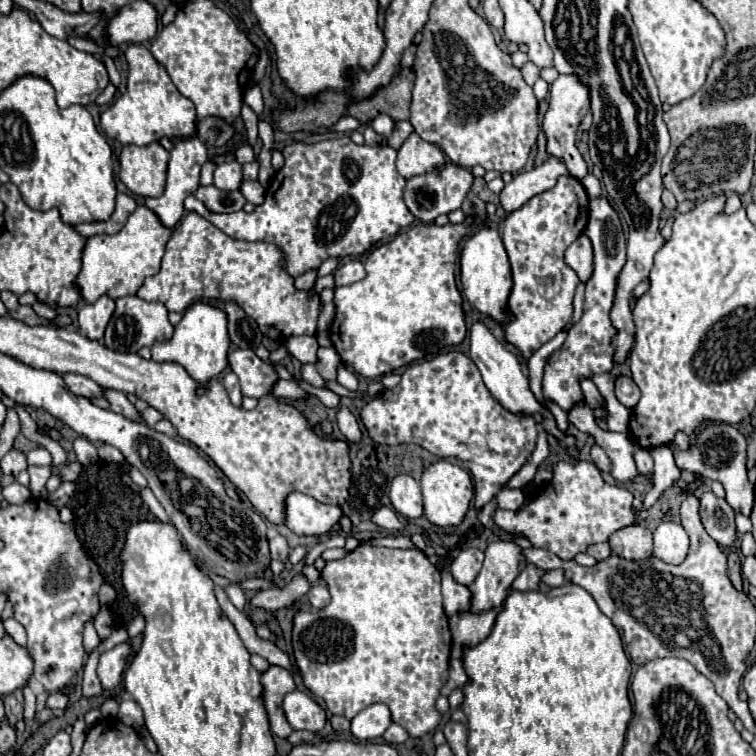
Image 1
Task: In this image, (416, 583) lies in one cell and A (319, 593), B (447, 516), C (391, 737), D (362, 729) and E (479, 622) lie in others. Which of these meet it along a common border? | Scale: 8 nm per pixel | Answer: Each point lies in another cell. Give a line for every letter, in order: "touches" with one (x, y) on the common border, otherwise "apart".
A: touches (327, 603)
B: apart
C: touches (402, 727)
D: touches (375, 703)
E: touches (449, 629)

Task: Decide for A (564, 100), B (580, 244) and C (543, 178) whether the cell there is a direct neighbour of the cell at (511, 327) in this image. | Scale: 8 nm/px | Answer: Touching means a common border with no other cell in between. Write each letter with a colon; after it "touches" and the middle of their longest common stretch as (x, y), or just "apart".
A: touches (574, 177)
B: touches (567, 263)
C: touches (538, 193)

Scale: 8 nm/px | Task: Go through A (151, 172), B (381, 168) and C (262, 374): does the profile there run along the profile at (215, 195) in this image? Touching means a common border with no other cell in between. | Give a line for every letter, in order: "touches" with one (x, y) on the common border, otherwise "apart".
A: apart
B: touches (213, 211)
C: apart

